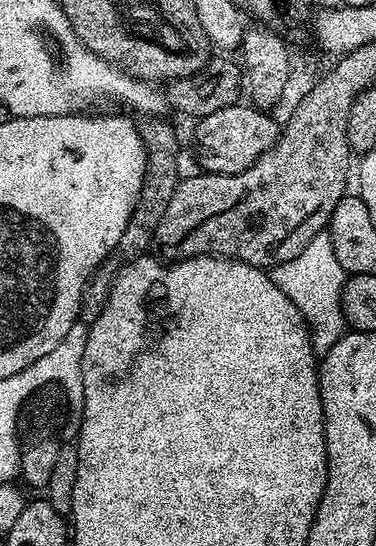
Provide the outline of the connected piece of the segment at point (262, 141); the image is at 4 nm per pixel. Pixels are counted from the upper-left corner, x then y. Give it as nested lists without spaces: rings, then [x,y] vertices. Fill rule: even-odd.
[[[237,105],[218,109],[218,113],[210,113],[199,120],[196,127],[196,155],[205,172],[213,175],[243,175],[262,153],[275,147],[281,128],[271,119],[267,110],[261,110],[253,105]]]

